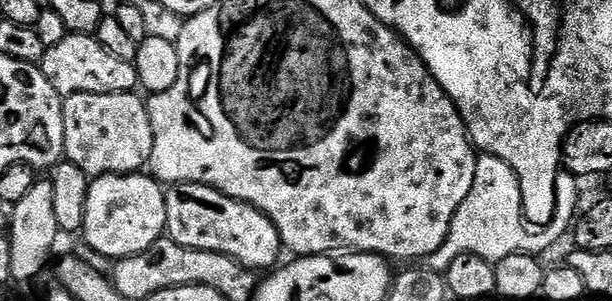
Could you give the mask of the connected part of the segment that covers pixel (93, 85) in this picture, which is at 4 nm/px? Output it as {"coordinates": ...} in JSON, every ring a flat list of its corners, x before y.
{"coordinates":[[71,33,56,47,47,49,40,68,48,83,63,98,77,93,133,93,139,88,138,72,134,62,116,59,112,51,105,49,97,36,88,33]]}

